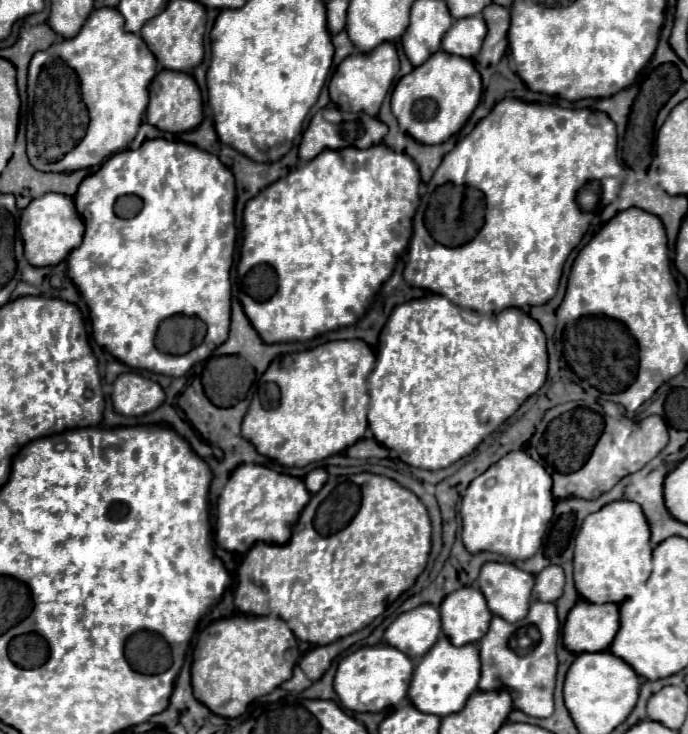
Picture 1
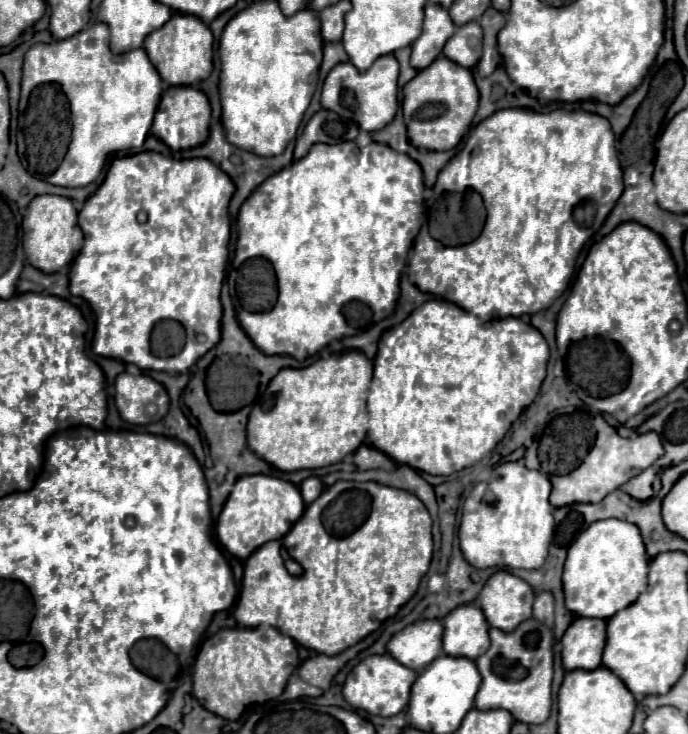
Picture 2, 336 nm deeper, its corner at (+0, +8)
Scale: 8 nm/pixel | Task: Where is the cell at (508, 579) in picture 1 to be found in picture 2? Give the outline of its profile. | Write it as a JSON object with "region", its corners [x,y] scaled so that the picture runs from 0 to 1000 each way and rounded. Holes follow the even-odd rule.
{"region":[[[737,777],[719,779],[696,809],[696,826],[708,847],[719,856],[734,856],[734,861],[743,861],[757,845],[772,839],[775,817],[775,801]]]}

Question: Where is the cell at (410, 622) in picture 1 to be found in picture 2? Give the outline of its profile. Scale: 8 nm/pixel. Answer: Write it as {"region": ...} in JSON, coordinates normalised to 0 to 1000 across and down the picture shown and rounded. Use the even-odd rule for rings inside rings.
{"region":[[[606,845],[571,864],[563,877],[563,888],[592,910],[609,916],[624,905],[624,899],[632,899],[644,888],[641,866],[641,845]]]}

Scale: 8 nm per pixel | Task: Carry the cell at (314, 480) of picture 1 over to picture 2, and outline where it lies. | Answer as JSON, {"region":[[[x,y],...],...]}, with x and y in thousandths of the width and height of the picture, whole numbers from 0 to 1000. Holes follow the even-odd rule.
{"region":[[[449,649],[446,654],[438,657],[438,676],[443,681],[443,687],[452,687],[467,670],[469,670],[469,657],[461,649]]]}

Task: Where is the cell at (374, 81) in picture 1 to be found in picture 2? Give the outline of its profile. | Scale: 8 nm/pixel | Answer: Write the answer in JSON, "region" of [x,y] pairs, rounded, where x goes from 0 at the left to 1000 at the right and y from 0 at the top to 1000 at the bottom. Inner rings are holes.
{"region":[[[571,74],[551,76],[542,84],[542,90],[531,98],[519,95],[510,84],[496,84],[472,106],[467,144],[490,153],[496,158],[496,144],[501,144],[501,139],[510,139],[507,144],[513,153],[513,163],[522,169],[525,177],[531,177],[531,180],[554,177],[560,169],[565,169],[571,163],[571,158],[577,153],[577,104],[580,104],[580,84]]]}

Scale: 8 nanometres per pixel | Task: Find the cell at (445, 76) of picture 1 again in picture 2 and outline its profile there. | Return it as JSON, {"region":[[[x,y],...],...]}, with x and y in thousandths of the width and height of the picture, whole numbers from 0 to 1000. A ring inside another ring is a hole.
{"region":[[[638,76],[624,93],[606,98],[600,109],[586,117],[586,163],[592,185],[600,199],[621,204],[656,204],[682,177],[696,139],[696,123],[688,101],[653,79]]]}

